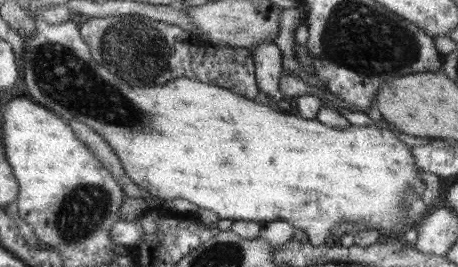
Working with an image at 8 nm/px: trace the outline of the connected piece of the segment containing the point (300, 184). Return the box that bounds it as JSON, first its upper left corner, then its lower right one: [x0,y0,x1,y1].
[23,16,426,247]

